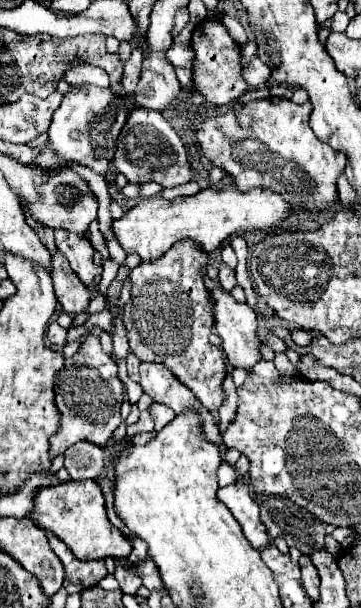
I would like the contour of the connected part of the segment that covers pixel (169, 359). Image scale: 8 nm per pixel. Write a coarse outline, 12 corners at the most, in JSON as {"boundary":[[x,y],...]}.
{"boundary":[[193,242],[131,270],[129,352],[163,362],[209,410],[225,354],[209,344],[209,254]]}

